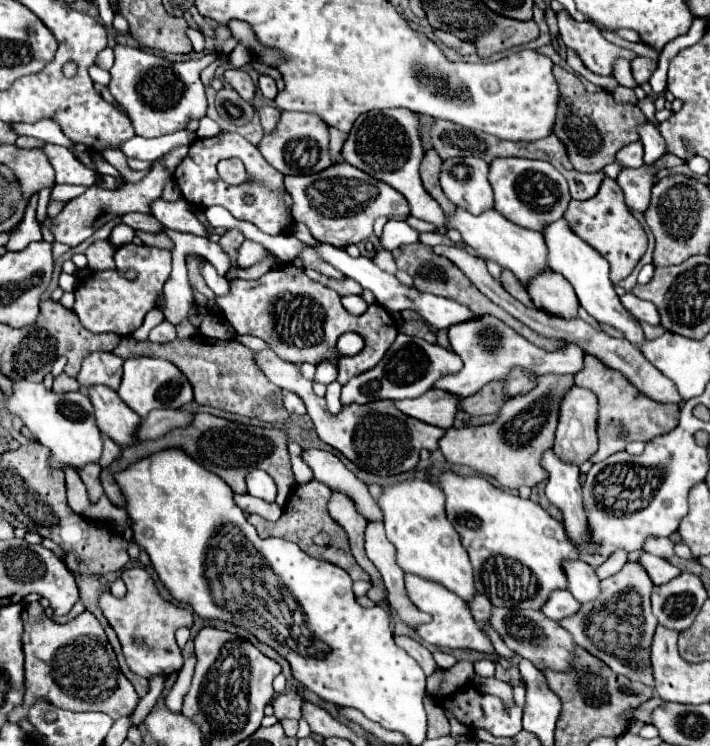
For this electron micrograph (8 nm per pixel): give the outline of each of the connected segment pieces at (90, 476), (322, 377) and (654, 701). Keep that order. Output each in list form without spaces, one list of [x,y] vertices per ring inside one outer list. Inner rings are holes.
[[[92,463],[90,467],[84,467],[80,471],[80,477],[88,489],[88,497],[92,503],[96,503],[102,495],[104,495],[104,489],[102,489],[102,483],[100,483],[100,471],[102,467],[98,463]]]
[[[329,360],[322,362],[316,367],[313,384],[319,383],[326,386],[336,380],[337,374],[338,372],[336,370],[329,370]]]
[[[652,697],[652,699],[646,701],[644,705],[640,705],[638,709],[632,709],[632,711],[630,711],[630,719],[638,719],[638,721],[642,721],[642,723],[648,723],[648,721],[650,721],[650,711],[652,711],[652,707],[656,707],[658,703],[664,703],[664,701],[658,699],[658,697]]]

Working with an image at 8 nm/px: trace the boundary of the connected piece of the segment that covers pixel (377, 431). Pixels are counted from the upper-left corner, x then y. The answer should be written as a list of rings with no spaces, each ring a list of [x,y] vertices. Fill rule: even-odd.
[[[272,349],[256,351],[254,355],[256,355],[256,363],[260,365],[260,369],[266,373],[266,377],[274,385],[296,393],[306,403],[308,415],[312,417],[312,421],[316,425],[318,437],[324,443],[338,449],[344,457],[348,457],[360,469],[380,475],[380,477],[408,473],[418,465],[422,449],[428,449],[428,451],[438,449],[438,439],[444,435],[444,429],[438,429],[428,423],[424,425],[422,421],[404,415],[402,411],[398,411],[394,401],[380,399],[380,401],[366,403],[366,405],[350,403],[350,405],[344,405],[340,409],[340,413],[332,415],[326,407],[326,399],[318,397],[312,391],[312,383],[300,375],[298,365],[282,361],[278,355],[274,355]]]

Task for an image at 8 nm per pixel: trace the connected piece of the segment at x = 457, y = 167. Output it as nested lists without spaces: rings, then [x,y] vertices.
[[[454,157],[442,163],[440,185],[444,195],[464,211],[480,215],[494,207],[494,193],[488,181],[490,165],[478,157]]]

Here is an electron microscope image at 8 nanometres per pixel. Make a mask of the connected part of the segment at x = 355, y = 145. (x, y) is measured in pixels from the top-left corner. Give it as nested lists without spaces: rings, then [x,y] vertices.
[[[404,107],[362,113],[348,133],[348,139],[342,147],[342,157],[346,163],[376,177],[378,181],[388,183],[398,193],[402,193],[410,205],[410,215],[436,225],[436,233],[446,235],[446,215],[442,213],[440,205],[430,197],[430,193],[424,189],[420,179],[420,163],[426,151],[422,147],[418,127],[420,127],[418,113]]]

